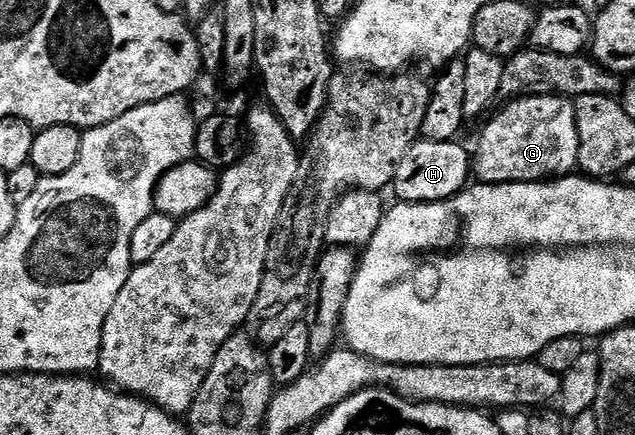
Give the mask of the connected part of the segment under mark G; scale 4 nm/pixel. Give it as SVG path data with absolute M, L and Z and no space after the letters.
M523 95L520 99L514 99L506 102L504 105L506 107L482 129L481 140L477 143L477 151L475 147L475 158L471 163L471 171L475 176L477 183L540 183L542 181L574 174L574 172L578 170L580 164L579 149L581 148L581 142L579 141L577 108L574 100L563 95Z

